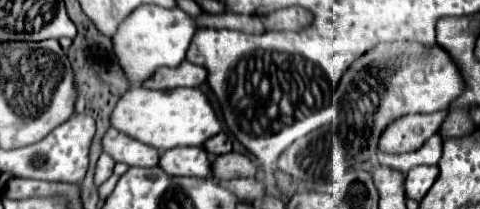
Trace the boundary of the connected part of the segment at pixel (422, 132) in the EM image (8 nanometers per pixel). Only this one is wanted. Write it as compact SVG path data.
M445 111L429 113L429 115L405 115L393 121L379 139L379 149L383 153L411 153L417 151L431 135L437 133L441 121L445 119Z

